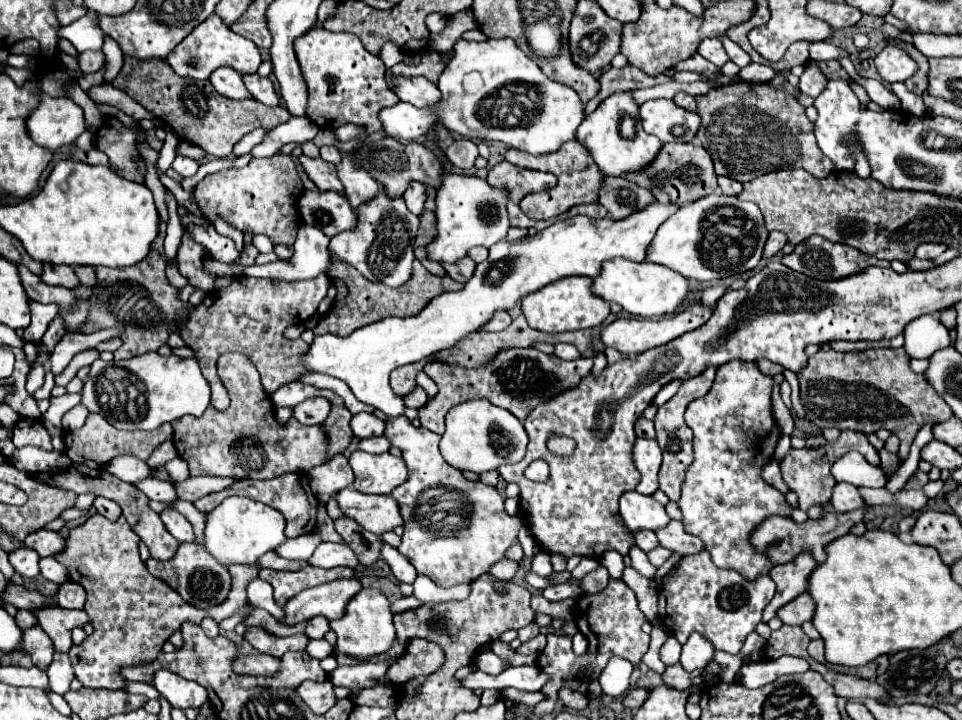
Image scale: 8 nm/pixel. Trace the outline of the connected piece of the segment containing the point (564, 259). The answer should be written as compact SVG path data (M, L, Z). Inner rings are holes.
M651 203L643 211L629 215L627 219L589 219L583 215L561 219L551 227L539 231L535 237L525 237L519 241L499 241L489 249L489 259L477 265L473 277L465 283L465 289L443 293L417 315L417 317L389 317L379 323L365 325L347 337L321 335L315 337L309 353L303 355L303 363L313 373L325 373L337 377L349 385L353 395L367 405L383 411L389 417L405 415L405 403L393 393L389 385L389 373L411 361L421 361L441 349L453 347L459 339L479 331L497 309L511 309L529 293L543 289L545 285L571 277L597 277L601 263L613 257L623 257L631 261L645 261L649 243L653 241L657 229L665 219L669 219L679 205ZM497 267L503 271L499 283L489 283L487 273Z

